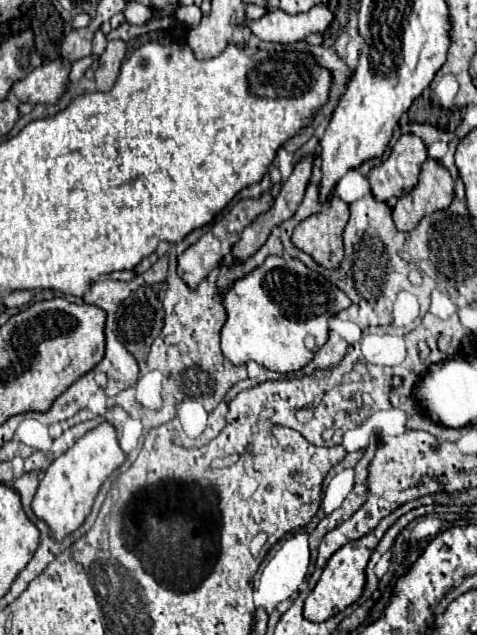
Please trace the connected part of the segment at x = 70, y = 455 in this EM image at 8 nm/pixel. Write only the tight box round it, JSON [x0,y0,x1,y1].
[31,421,125,541]

